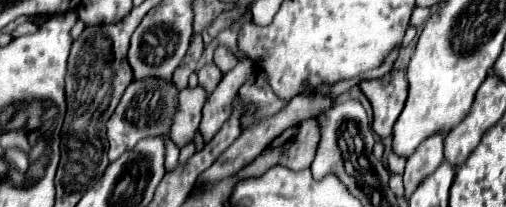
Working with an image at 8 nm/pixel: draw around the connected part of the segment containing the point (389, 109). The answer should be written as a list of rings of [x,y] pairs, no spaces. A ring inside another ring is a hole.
[[[392,68],[392,72],[388,72],[382,78],[360,82],[360,90],[366,94],[366,98],[370,100],[376,112],[372,120],[374,132],[380,134],[382,138],[390,136],[392,126],[406,102],[406,94],[408,94],[406,72]]]

